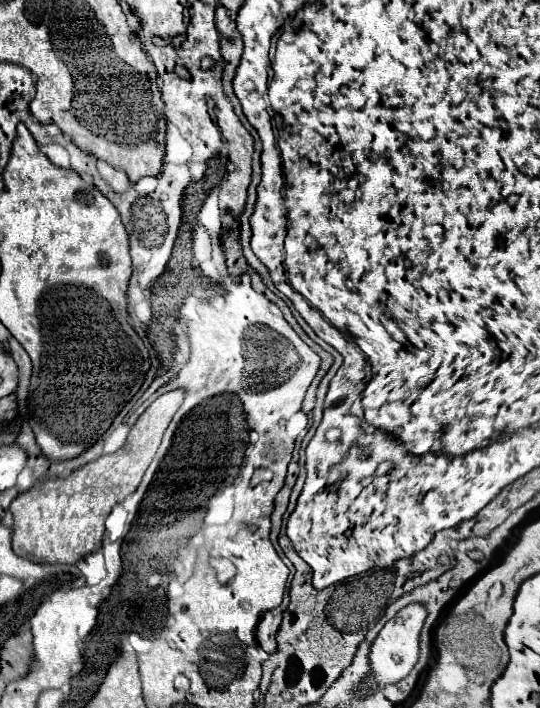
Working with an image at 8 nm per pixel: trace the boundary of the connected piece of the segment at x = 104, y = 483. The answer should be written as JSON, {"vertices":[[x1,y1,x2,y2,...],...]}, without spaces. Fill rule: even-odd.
{"vertices":[[170,391,158,397,130,429,130,435,122,449,112,455,104,455,80,469,76,469,66,479,48,479,34,485,26,493,18,495,10,511,14,515,12,525,12,547,20,557,40,559,44,563,68,563,76,565,86,555,102,547,104,519,110,515,112,507,124,501,126,495,134,493,142,481,144,471,154,459,162,435,170,425,174,413,182,405,184,391]]}

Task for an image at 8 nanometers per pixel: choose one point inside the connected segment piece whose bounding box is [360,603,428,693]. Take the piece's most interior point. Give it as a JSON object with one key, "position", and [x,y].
{"position":[395,651]}

